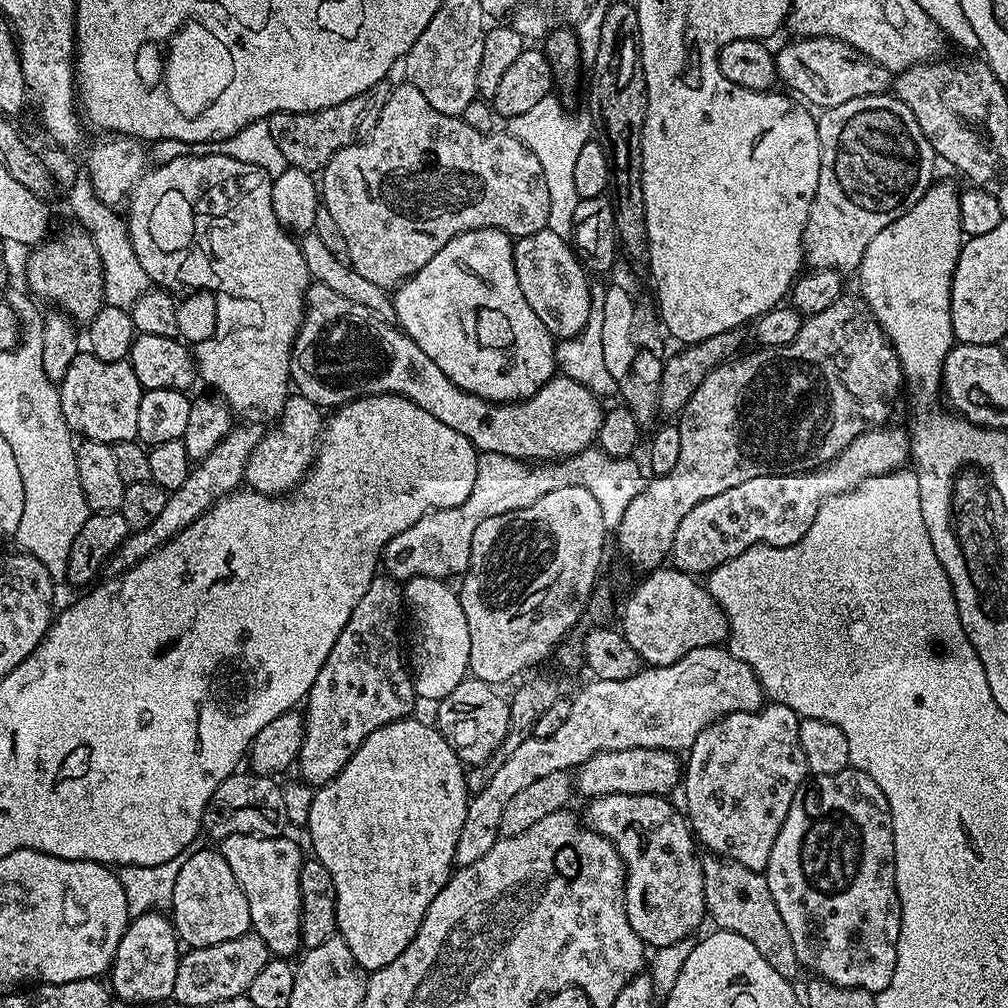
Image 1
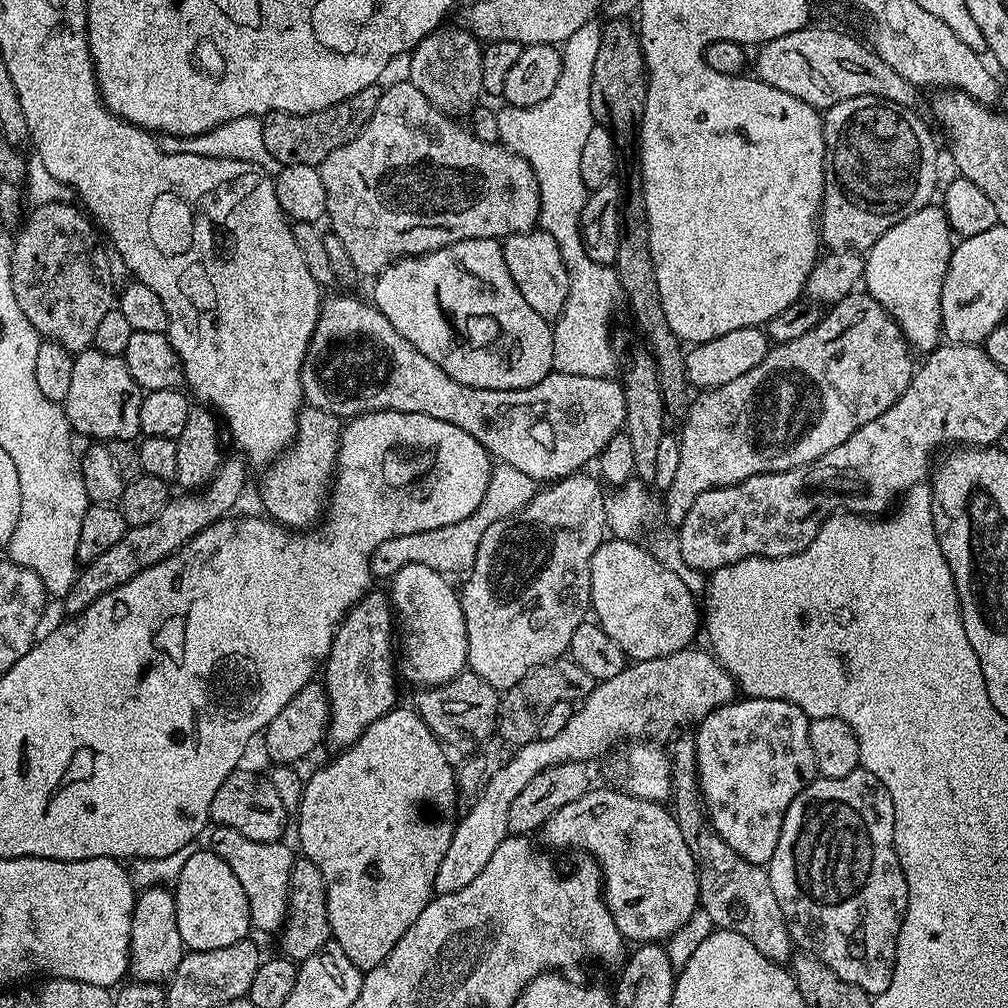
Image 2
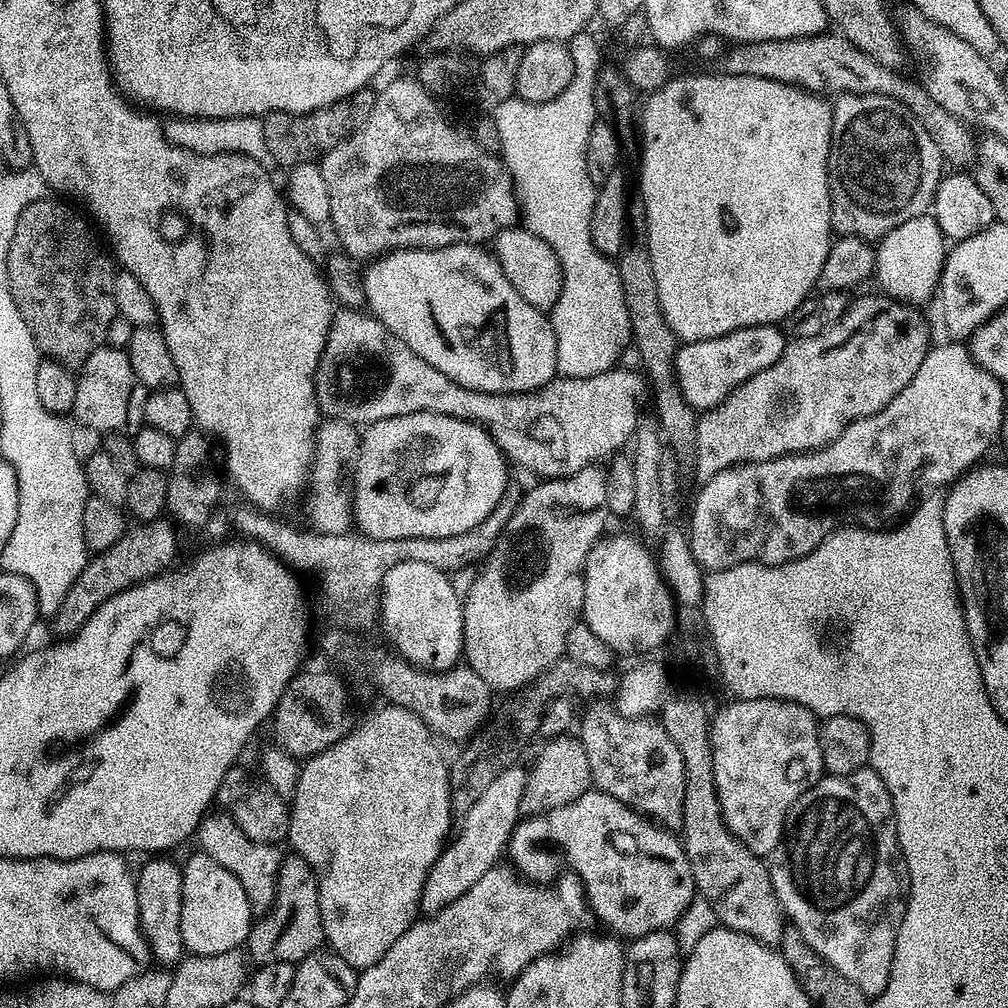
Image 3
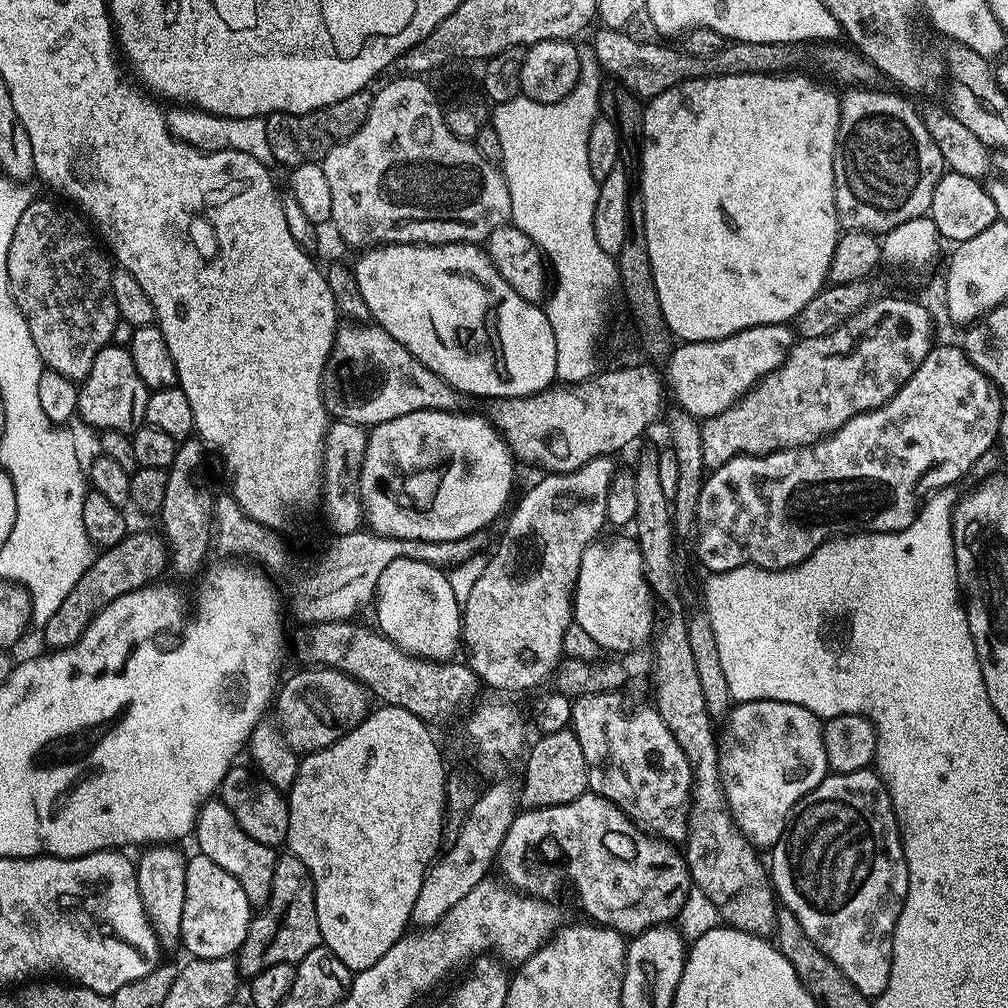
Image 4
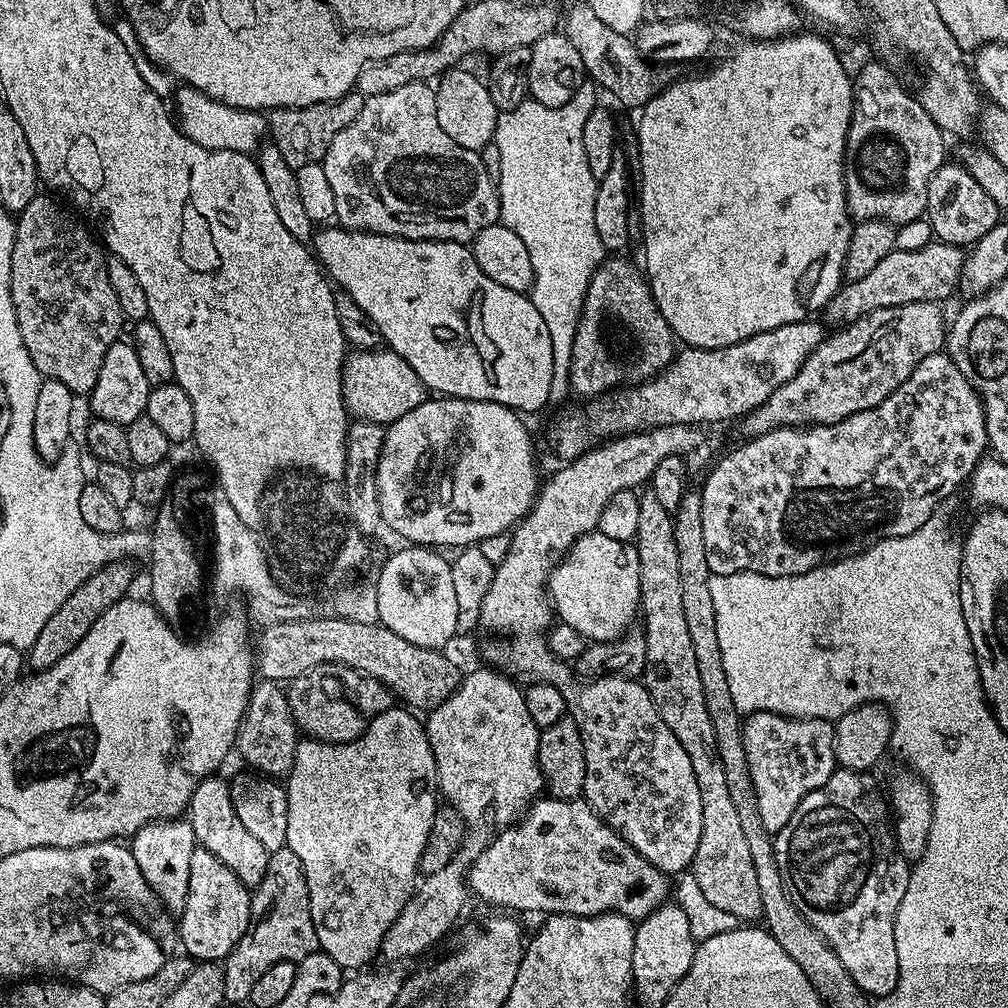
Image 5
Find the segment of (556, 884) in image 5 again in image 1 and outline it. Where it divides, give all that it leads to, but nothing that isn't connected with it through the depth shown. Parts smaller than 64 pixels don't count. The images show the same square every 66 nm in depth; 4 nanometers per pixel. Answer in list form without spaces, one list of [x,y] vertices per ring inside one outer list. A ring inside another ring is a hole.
[[[610,794],[587,801],[587,827],[593,832],[601,832],[618,850],[624,864],[624,905],[626,918],[634,926],[634,934],[643,940],[649,949],[670,946],[682,938],[692,936],[695,928],[706,920],[704,907],[704,879],[702,878],[701,853],[696,853],[698,841],[679,807],[671,804],[671,799],[662,796],[639,796],[638,794]]]

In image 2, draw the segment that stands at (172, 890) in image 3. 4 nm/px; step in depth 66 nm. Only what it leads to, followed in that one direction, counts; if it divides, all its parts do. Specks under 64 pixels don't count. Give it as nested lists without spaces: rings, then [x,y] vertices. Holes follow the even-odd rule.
[[[149,886],[136,897],[130,922],[130,946],[128,947],[128,972],[135,982],[163,985],[172,979],[178,962],[185,954],[182,934],[178,934],[176,897],[164,886]]]

